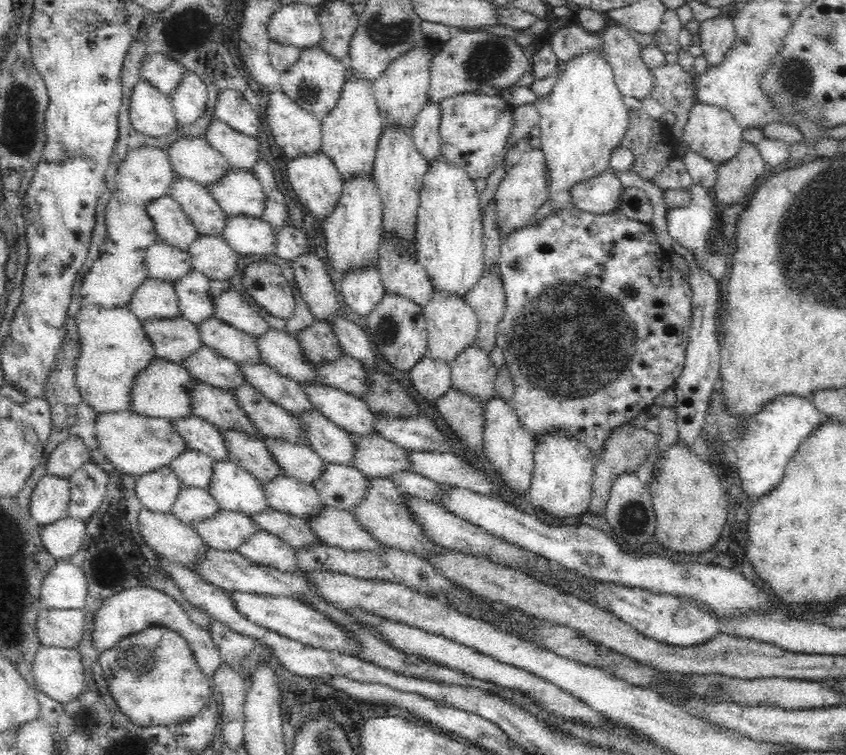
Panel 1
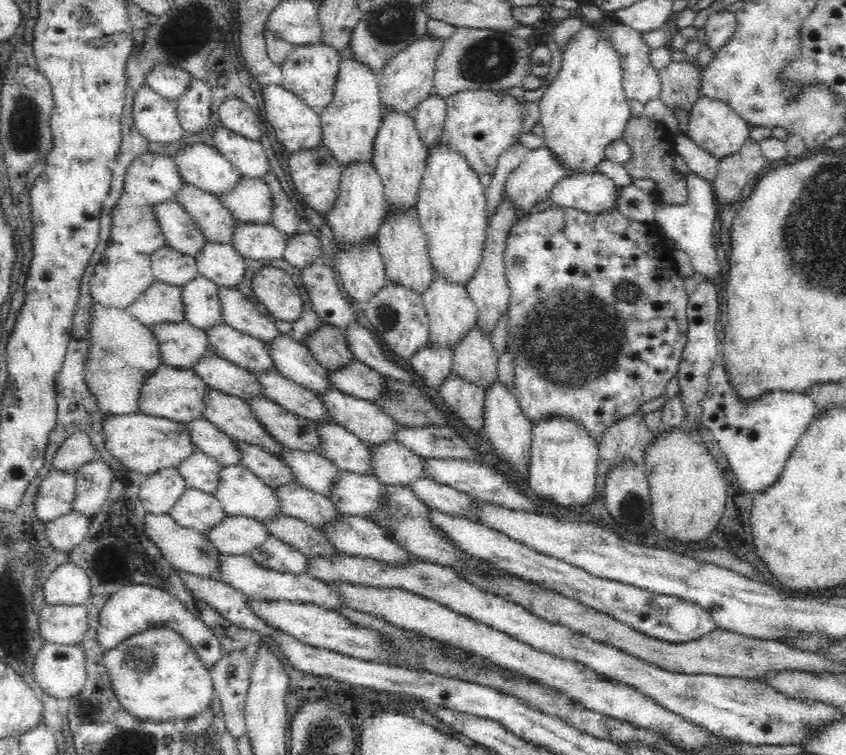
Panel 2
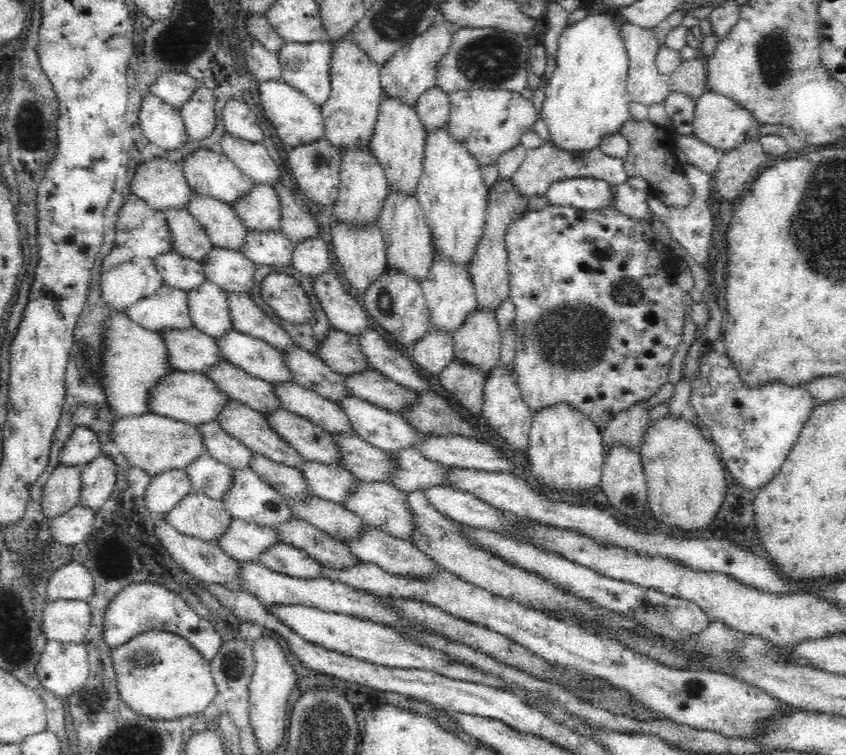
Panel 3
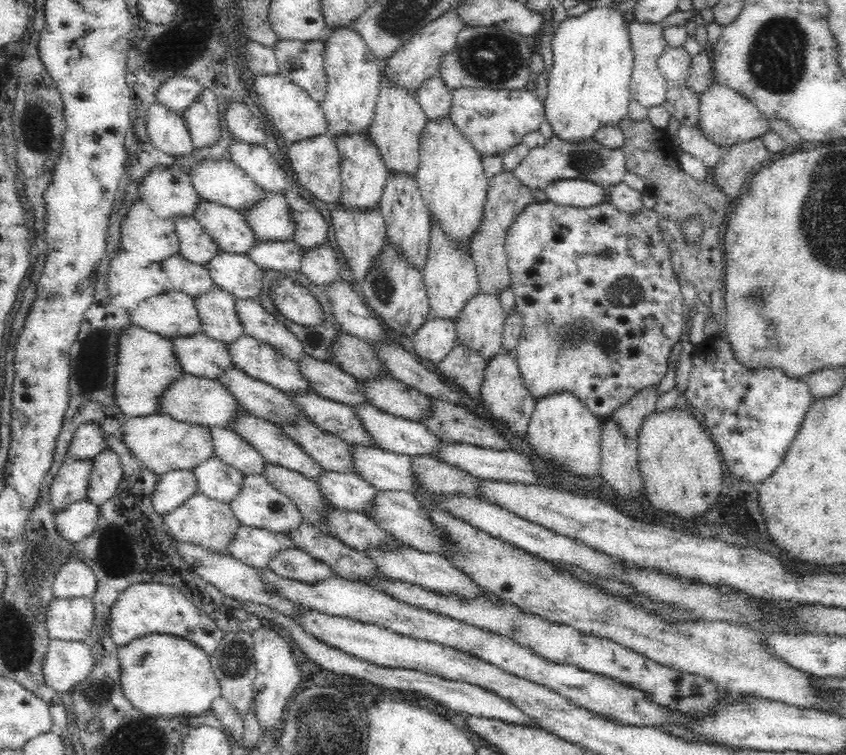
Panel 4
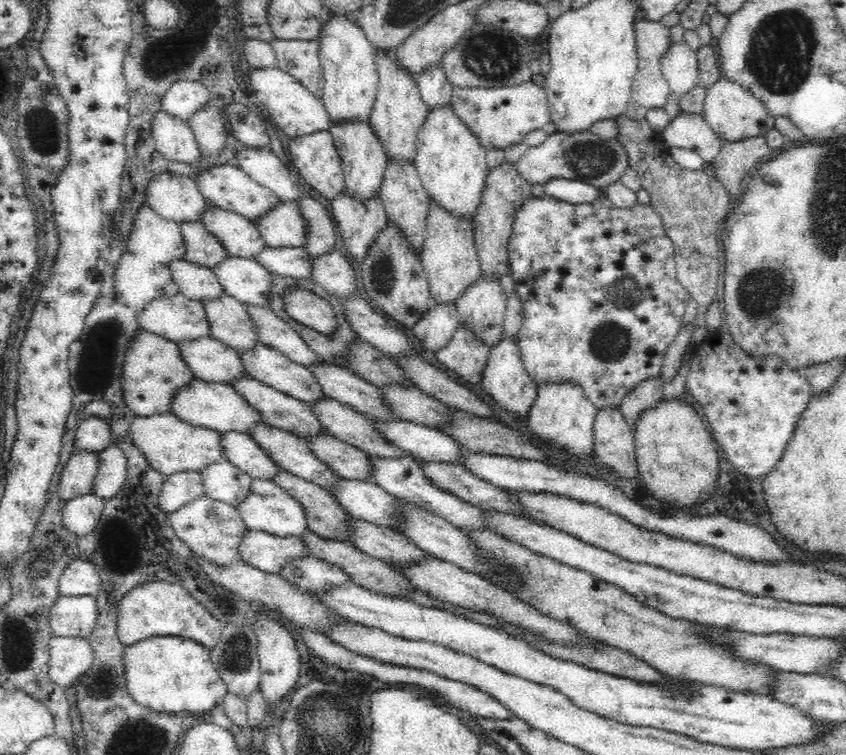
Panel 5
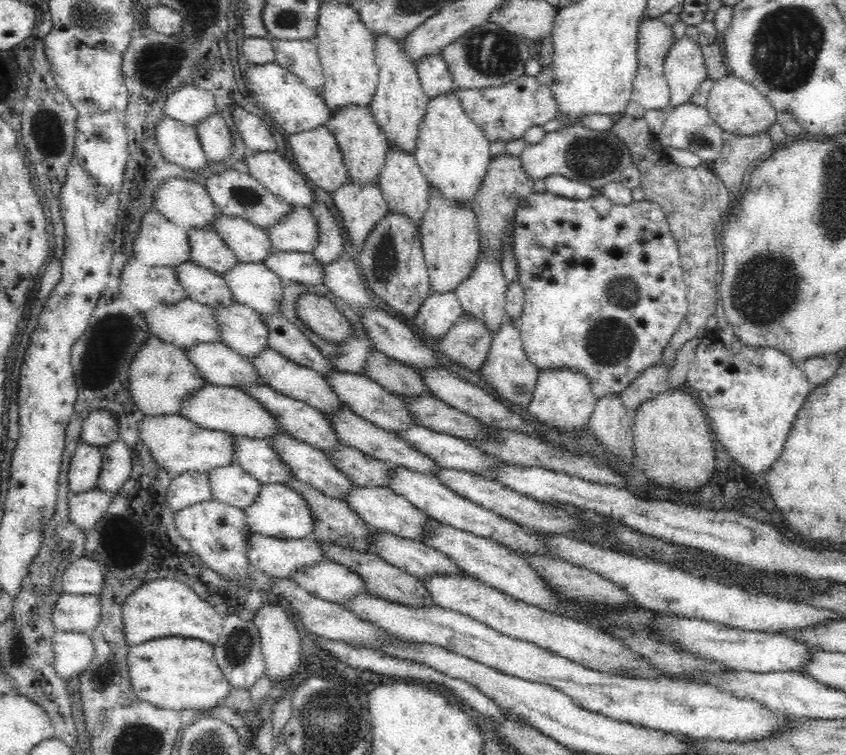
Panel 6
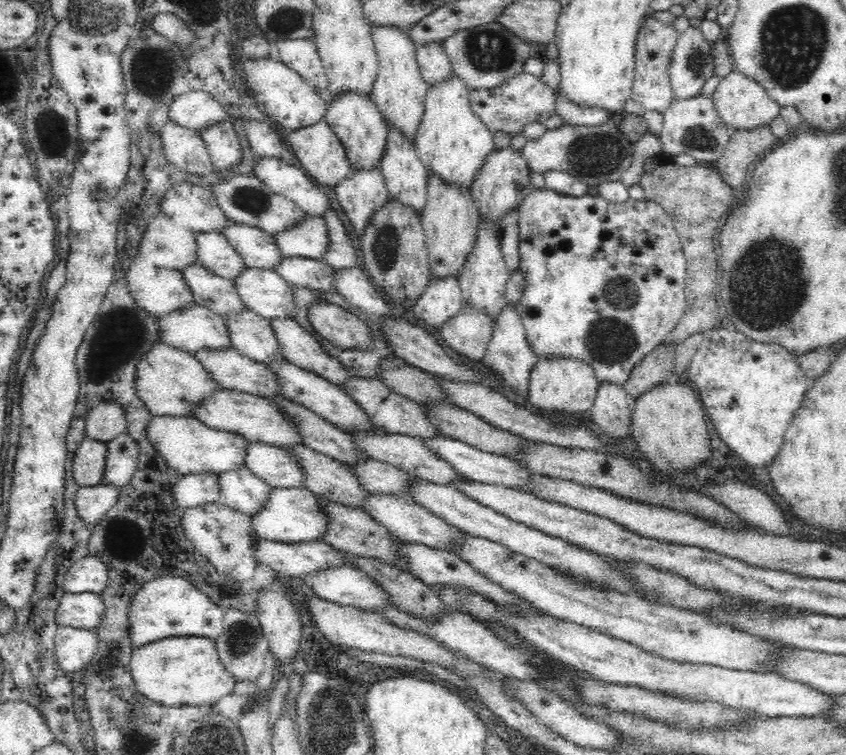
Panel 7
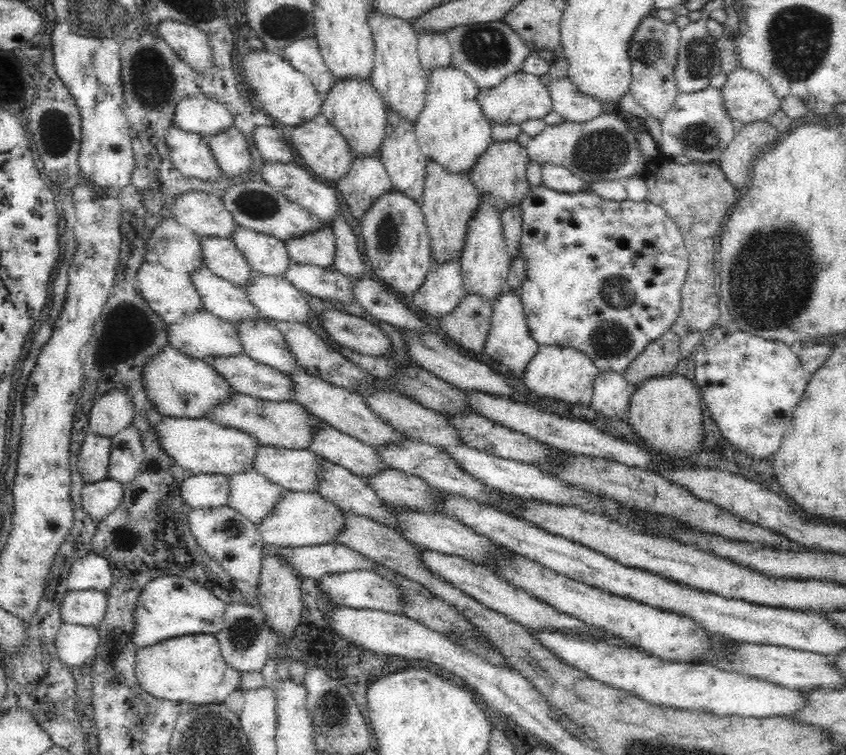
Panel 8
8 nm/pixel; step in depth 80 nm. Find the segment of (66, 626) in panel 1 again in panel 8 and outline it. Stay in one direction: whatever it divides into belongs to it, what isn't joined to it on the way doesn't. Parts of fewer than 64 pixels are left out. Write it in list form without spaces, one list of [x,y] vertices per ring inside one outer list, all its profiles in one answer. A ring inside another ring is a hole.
[[[86,589],[69,591],[60,604],[60,617],[66,624],[97,627],[105,618],[106,592]]]

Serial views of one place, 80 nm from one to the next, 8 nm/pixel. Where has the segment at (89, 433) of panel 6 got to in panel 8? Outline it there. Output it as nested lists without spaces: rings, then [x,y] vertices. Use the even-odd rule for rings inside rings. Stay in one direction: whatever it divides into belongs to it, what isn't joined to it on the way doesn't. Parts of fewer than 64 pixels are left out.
[[[114,388],[106,392],[101,399],[94,402],[88,417],[88,431],[104,438],[111,439],[127,426],[131,426],[132,407],[125,390]]]

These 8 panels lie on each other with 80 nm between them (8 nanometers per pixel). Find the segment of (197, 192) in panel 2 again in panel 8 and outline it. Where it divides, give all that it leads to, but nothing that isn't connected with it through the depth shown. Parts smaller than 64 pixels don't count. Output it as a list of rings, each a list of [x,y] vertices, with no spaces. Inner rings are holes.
[[[235,225],[229,238],[254,274],[283,276],[291,261],[284,242],[274,236]]]

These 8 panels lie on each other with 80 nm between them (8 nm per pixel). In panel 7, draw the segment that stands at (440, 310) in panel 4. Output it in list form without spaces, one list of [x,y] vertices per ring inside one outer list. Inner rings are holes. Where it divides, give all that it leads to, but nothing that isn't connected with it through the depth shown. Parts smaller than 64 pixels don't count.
[[[430,173],[426,208],[422,210],[419,219],[425,235],[431,280],[457,280],[477,246],[480,219],[471,191],[448,187]]]

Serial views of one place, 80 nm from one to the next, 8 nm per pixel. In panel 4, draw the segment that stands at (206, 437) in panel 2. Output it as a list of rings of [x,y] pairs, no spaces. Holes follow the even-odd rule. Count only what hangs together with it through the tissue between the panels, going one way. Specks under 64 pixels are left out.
[[[207,427],[210,433],[213,456],[243,473],[261,473],[262,457],[228,427]]]

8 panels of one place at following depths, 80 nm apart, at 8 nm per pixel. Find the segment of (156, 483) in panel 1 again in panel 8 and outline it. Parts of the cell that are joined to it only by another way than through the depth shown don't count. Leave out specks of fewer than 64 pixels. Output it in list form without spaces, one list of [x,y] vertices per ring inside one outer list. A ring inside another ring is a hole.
[[[191,474],[180,484],[180,498],[190,508],[226,505],[227,494],[227,476],[222,474]]]

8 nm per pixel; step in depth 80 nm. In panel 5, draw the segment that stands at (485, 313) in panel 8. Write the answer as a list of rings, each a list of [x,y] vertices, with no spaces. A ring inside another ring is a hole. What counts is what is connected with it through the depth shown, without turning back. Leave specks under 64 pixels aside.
[[[459,326],[454,332],[450,344],[440,350],[436,357],[442,370],[450,376],[456,376],[460,382],[476,388],[482,381],[482,372],[486,368],[490,348],[481,342],[469,330]]]

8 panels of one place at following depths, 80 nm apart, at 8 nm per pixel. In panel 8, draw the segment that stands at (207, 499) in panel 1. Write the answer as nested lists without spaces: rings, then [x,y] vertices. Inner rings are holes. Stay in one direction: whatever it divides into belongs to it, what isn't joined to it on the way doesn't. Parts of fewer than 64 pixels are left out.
[[[227,504],[212,508],[192,508],[188,512],[188,528],[196,539],[198,546],[216,563],[228,576],[250,585],[259,583],[261,560],[264,558],[264,542],[256,525],[237,510]]]

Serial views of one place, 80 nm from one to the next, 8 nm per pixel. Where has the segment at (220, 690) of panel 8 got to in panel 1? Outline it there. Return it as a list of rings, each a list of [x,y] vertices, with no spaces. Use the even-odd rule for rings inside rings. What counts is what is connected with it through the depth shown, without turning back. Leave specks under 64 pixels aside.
[[[148,627],[122,637],[112,648],[101,652],[98,662],[111,698],[128,721],[138,727],[173,727],[192,719],[211,695],[208,677],[198,668],[186,640],[168,628]]]

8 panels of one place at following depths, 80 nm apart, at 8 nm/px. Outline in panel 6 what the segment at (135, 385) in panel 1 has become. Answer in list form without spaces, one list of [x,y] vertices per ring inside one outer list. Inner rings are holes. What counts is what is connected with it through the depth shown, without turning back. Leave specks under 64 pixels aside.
[[[206,381],[202,388],[192,391],[185,396],[179,404],[180,416],[187,418],[196,426],[215,431],[228,432],[230,435],[238,435],[250,438],[261,438],[280,433],[273,418],[245,392],[232,386],[218,386]]]

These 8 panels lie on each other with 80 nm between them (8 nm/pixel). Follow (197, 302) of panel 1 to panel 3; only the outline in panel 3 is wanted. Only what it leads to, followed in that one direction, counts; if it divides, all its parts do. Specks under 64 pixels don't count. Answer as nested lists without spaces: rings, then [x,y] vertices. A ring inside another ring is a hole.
[[[204,279],[186,291],[191,324],[216,338],[231,327],[225,290]]]

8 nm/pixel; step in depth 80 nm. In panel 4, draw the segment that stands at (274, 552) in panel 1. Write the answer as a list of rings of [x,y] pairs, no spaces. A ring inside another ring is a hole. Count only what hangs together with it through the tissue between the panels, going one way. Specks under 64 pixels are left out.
[[[296,547],[275,552],[269,558],[267,567],[278,576],[309,584],[328,580],[329,576],[336,575],[327,564]]]

